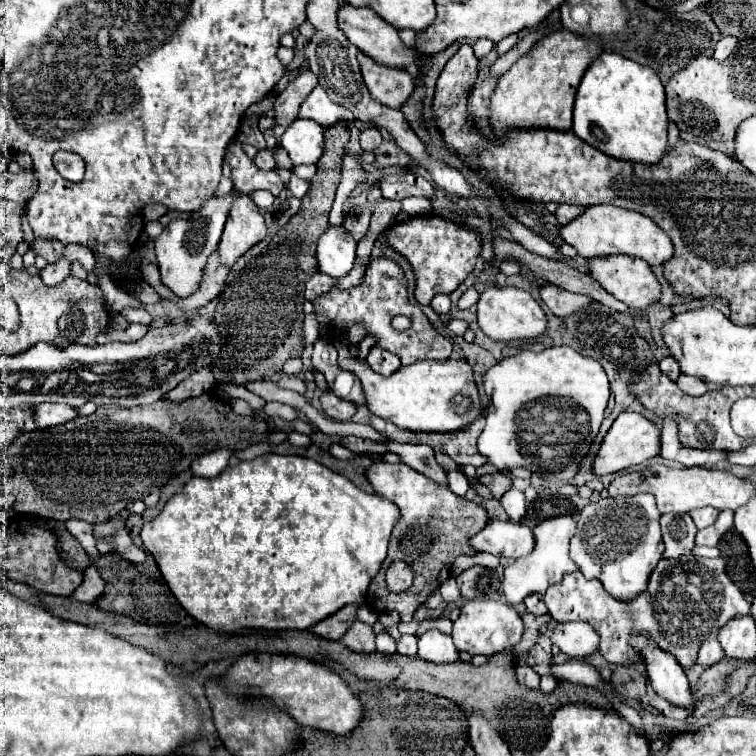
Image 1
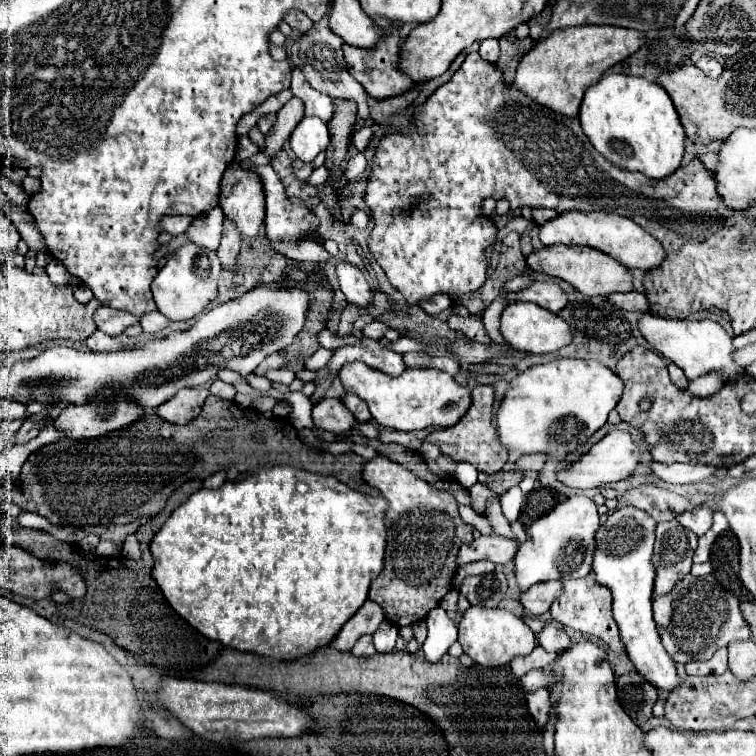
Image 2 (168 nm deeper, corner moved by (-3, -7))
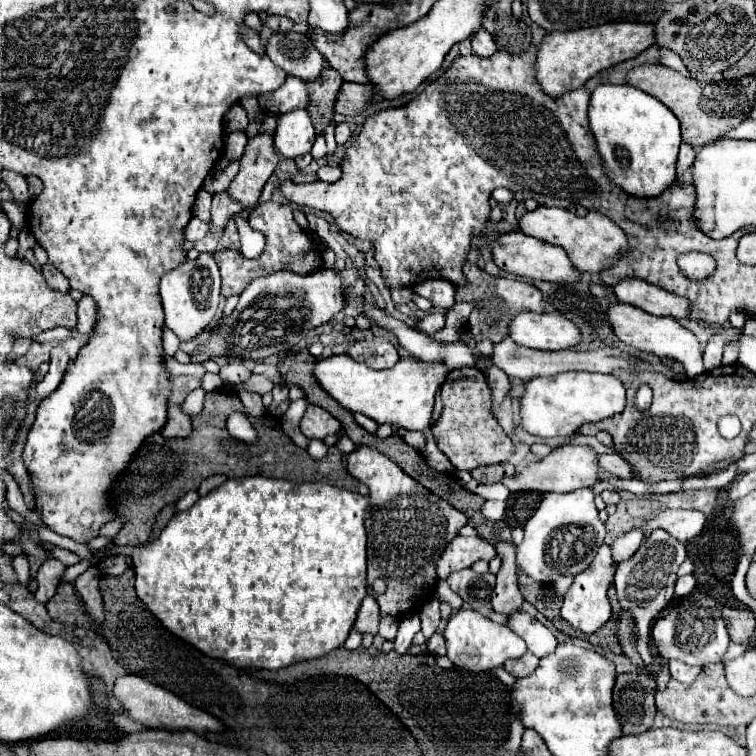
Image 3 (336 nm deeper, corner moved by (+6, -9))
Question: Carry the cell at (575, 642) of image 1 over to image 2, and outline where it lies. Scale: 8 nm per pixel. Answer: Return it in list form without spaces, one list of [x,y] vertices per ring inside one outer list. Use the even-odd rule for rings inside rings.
[[[547,625],[539,635],[539,645],[545,649],[545,651],[553,651],[553,653],[563,653],[563,649],[569,649],[571,647],[571,639],[569,635],[557,627],[557,625]]]

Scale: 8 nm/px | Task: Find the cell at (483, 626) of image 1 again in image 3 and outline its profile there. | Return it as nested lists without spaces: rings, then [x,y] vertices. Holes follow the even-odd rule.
[[[460,609],[460,611],[452,613],[452,617],[448,619],[448,625],[444,629],[444,637],[446,637],[448,659],[456,667],[472,671],[472,673],[480,673],[480,671],[500,667],[500,665],[504,665],[504,661],[518,659],[526,653],[524,639],[520,639],[506,625],[492,623],[488,617],[484,617],[472,609]]]

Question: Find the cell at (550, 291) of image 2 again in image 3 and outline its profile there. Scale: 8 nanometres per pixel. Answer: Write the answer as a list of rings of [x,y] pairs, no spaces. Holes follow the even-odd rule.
[[[470,261],[464,263],[462,271],[464,271],[464,277],[466,277],[466,283],[464,285],[454,285],[454,293],[456,293],[454,299],[474,303],[474,309],[468,317],[468,329],[470,329],[476,343],[482,341],[482,339],[490,339],[492,343],[498,343],[508,335],[508,325],[514,319],[514,315],[518,315],[522,311],[532,311],[532,313],[542,313],[544,311],[542,293],[530,283],[488,275],[486,271],[478,269]]]

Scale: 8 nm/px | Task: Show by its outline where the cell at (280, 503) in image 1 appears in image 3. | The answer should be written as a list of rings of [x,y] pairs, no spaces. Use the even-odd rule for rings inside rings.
[[[242,477],[242,479],[230,479],[218,489],[210,491],[206,497],[196,501],[196,505],[188,511],[178,513],[170,519],[170,523],[162,529],[160,537],[146,547],[134,549],[124,547],[126,555],[134,561],[136,571],[136,595],[140,601],[152,611],[152,615],[176,637],[190,643],[198,651],[202,651],[208,657],[222,659],[228,665],[236,669],[268,669],[276,671],[282,667],[290,667],[298,661],[316,659],[320,655],[326,655],[340,647],[348,633],[354,627],[358,609],[362,599],[366,597],[366,529],[364,529],[364,513],[368,507],[368,499],[338,489],[324,483],[290,483],[284,479],[270,479],[270,477]]]

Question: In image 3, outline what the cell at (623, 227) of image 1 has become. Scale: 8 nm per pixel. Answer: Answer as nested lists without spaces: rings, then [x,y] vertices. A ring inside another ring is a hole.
[[[540,205],[534,211],[526,211],[520,217],[520,231],[536,237],[544,243],[558,245],[566,251],[566,255],[572,261],[572,267],[578,271],[590,271],[598,273],[602,269],[608,269],[614,265],[624,253],[626,253],[626,235],[624,231],[606,219],[602,213],[588,213],[588,215],[576,215],[568,209],[558,209],[558,207],[546,207]]]

